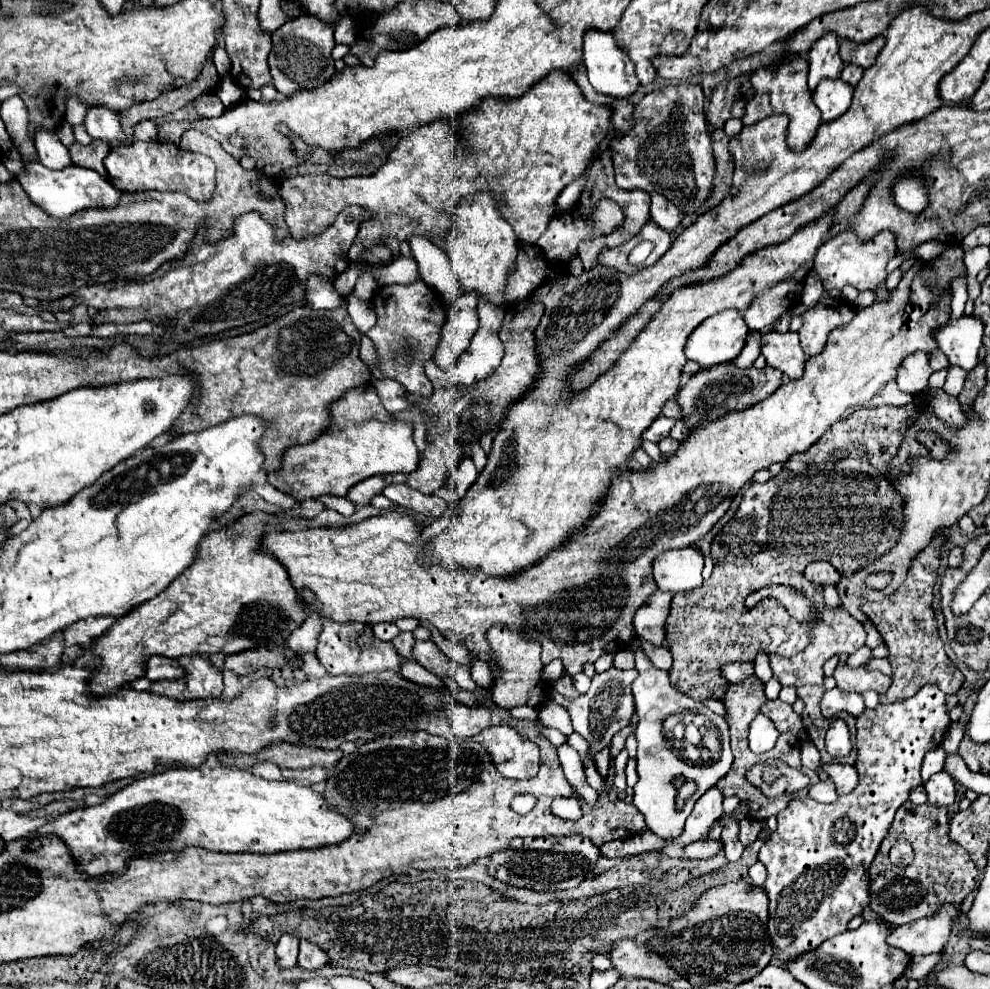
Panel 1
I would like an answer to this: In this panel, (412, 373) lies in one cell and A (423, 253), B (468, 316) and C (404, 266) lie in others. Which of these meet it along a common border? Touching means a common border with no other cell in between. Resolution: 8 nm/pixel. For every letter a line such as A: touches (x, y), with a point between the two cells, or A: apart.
A: touches (431, 287)
B: touches (442, 330)
C: touches (400, 284)

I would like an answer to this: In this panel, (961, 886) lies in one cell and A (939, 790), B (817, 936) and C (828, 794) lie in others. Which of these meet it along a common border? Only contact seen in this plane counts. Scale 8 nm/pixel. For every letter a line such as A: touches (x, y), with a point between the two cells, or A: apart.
A: touches (937, 805)
B: touches (885, 836)
C: apart

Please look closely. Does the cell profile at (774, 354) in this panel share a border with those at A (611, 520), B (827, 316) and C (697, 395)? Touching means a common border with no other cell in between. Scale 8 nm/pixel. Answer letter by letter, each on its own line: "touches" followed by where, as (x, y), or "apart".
A: touches (802, 372)
B: touches (801, 345)
C: touches (776, 368)

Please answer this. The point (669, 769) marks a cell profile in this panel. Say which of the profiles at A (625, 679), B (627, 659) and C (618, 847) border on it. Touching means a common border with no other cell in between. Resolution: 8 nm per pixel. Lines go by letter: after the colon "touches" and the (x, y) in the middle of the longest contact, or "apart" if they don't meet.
A: touches (631, 689)
B: touches (633, 656)
C: touches (660, 836)

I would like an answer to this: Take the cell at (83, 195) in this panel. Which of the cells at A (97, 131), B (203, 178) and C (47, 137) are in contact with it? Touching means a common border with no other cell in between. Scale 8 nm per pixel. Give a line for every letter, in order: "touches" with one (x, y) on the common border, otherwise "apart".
A: apart
B: touches (113, 185)
C: touches (52, 168)

